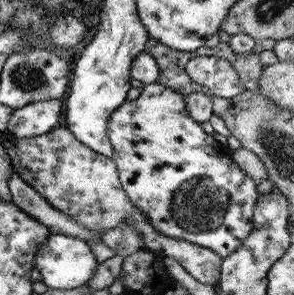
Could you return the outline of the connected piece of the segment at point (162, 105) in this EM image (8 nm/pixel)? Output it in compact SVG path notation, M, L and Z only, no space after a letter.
M151 83L144 85L141 92L134 100L125 99L107 119L107 136L112 146L112 154L110 159L116 166L118 179L121 182L121 189L127 195L131 204L134 204L142 216L148 220L148 223L160 234L168 236L169 238L176 238L177 240L184 240L185 242L192 242L197 246L208 248L219 255L221 260L228 254L231 254L236 248L241 246L245 237L249 234L252 225L252 210L257 200L258 193L256 192L255 181L247 176L238 164L234 164L230 151L226 147L216 142L211 135L208 135L202 128L200 123L188 115L184 105L184 96L175 89L169 88L162 84Z

